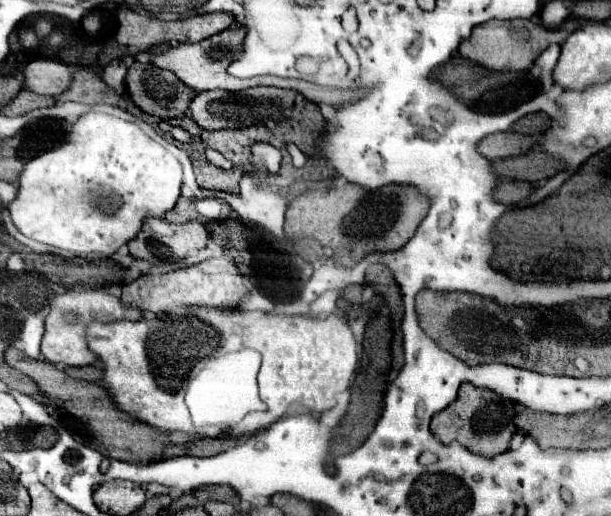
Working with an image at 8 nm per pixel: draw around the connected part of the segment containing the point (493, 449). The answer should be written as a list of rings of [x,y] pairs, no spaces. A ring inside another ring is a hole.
[[[462,383],[456,401],[432,417],[430,429],[436,437],[438,437],[438,427],[444,429],[448,437],[438,437],[438,439],[446,445],[452,441],[458,441],[460,445],[468,447],[472,453],[492,457],[492,455],[504,453],[510,447],[510,439],[516,433],[514,415],[516,415],[514,401],[502,399],[490,389],[480,389],[480,387],[474,387],[472,383]]]

